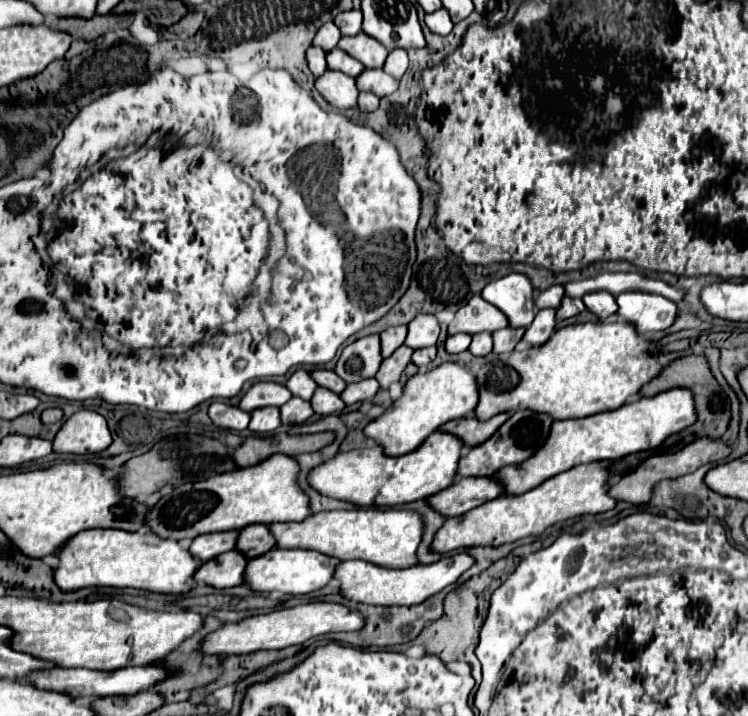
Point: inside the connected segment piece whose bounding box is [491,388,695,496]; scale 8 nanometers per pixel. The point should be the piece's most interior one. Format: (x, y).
(641, 425)

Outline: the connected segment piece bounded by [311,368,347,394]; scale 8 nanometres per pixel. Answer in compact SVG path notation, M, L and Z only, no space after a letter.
M317 368L311 372L311 378L317 382L317 386L323 386L335 394L341 394L341 390L347 386L333 370L325 370L325 368Z

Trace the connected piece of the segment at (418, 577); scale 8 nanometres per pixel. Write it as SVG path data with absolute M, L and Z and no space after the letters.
M463 552L441 558L439 562L433 562L427 566L417 564L417 566L403 568L403 570L381 568L381 566L375 566L363 560L349 560L349 562L341 562L335 568L333 578L339 580L339 592L347 600L361 602L361 604L373 604L373 606L413 606L441 592L445 586L453 584L471 564L473 564L473 558Z

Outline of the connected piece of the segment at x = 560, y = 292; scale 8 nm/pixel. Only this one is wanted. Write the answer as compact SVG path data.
M551 286L545 292L539 292L535 296L535 304L537 304L537 308L557 308L561 304L563 296L565 296L563 286Z

